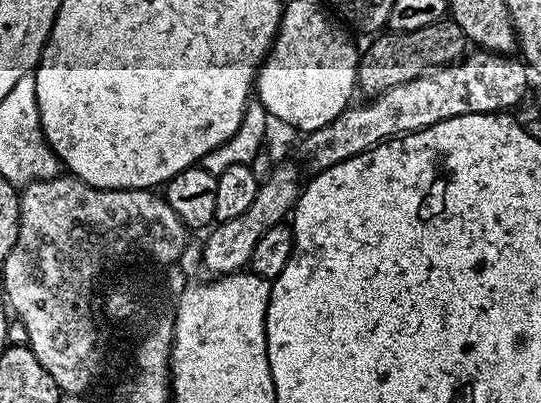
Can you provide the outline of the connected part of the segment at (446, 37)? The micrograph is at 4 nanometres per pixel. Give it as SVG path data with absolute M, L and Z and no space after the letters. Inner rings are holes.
M450 18L438 20L429 26L421 26L421 30L387 30L372 40L375 41L367 49L364 47L359 57L357 88L360 93L364 92L364 97L367 98L377 97L393 86L401 86L401 82L413 82L413 78L431 68L454 64L463 59L469 48L469 41L461 26L454 24Z

